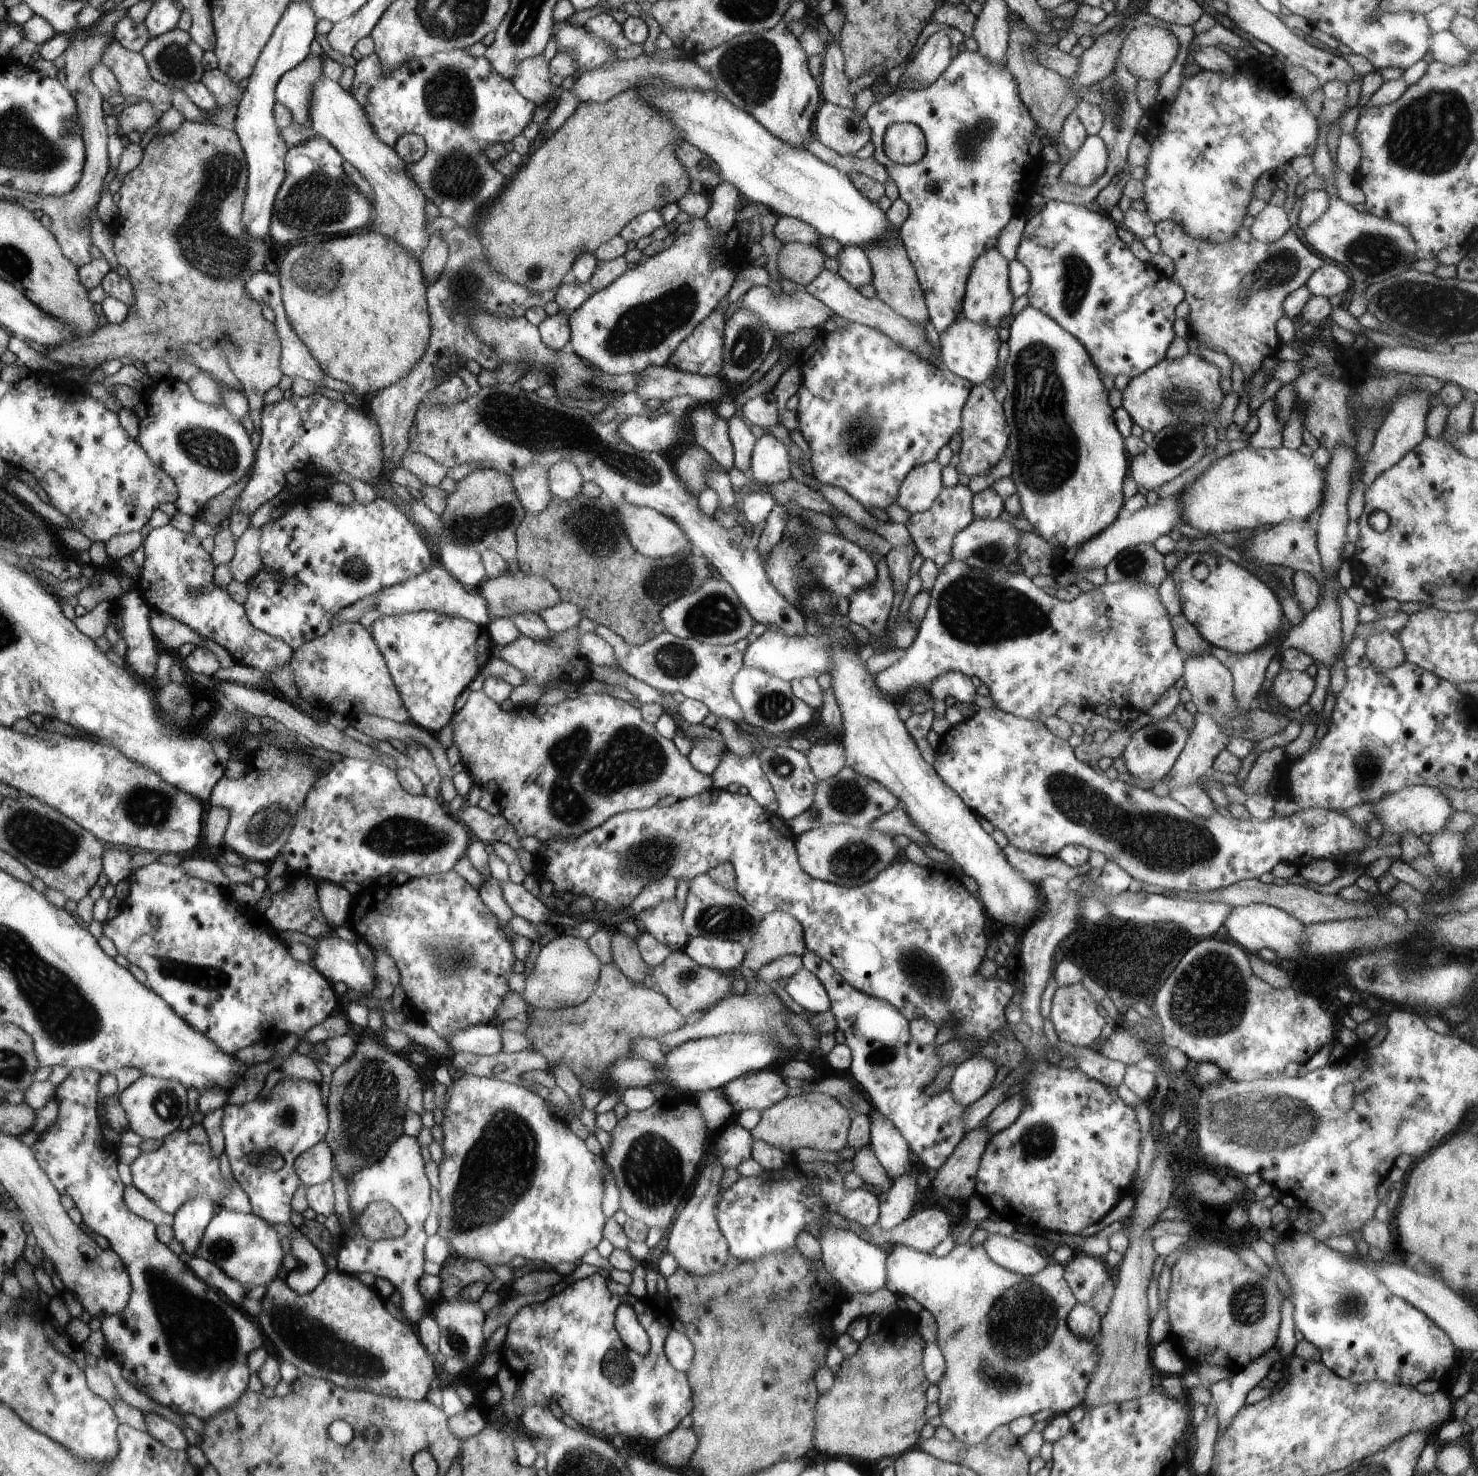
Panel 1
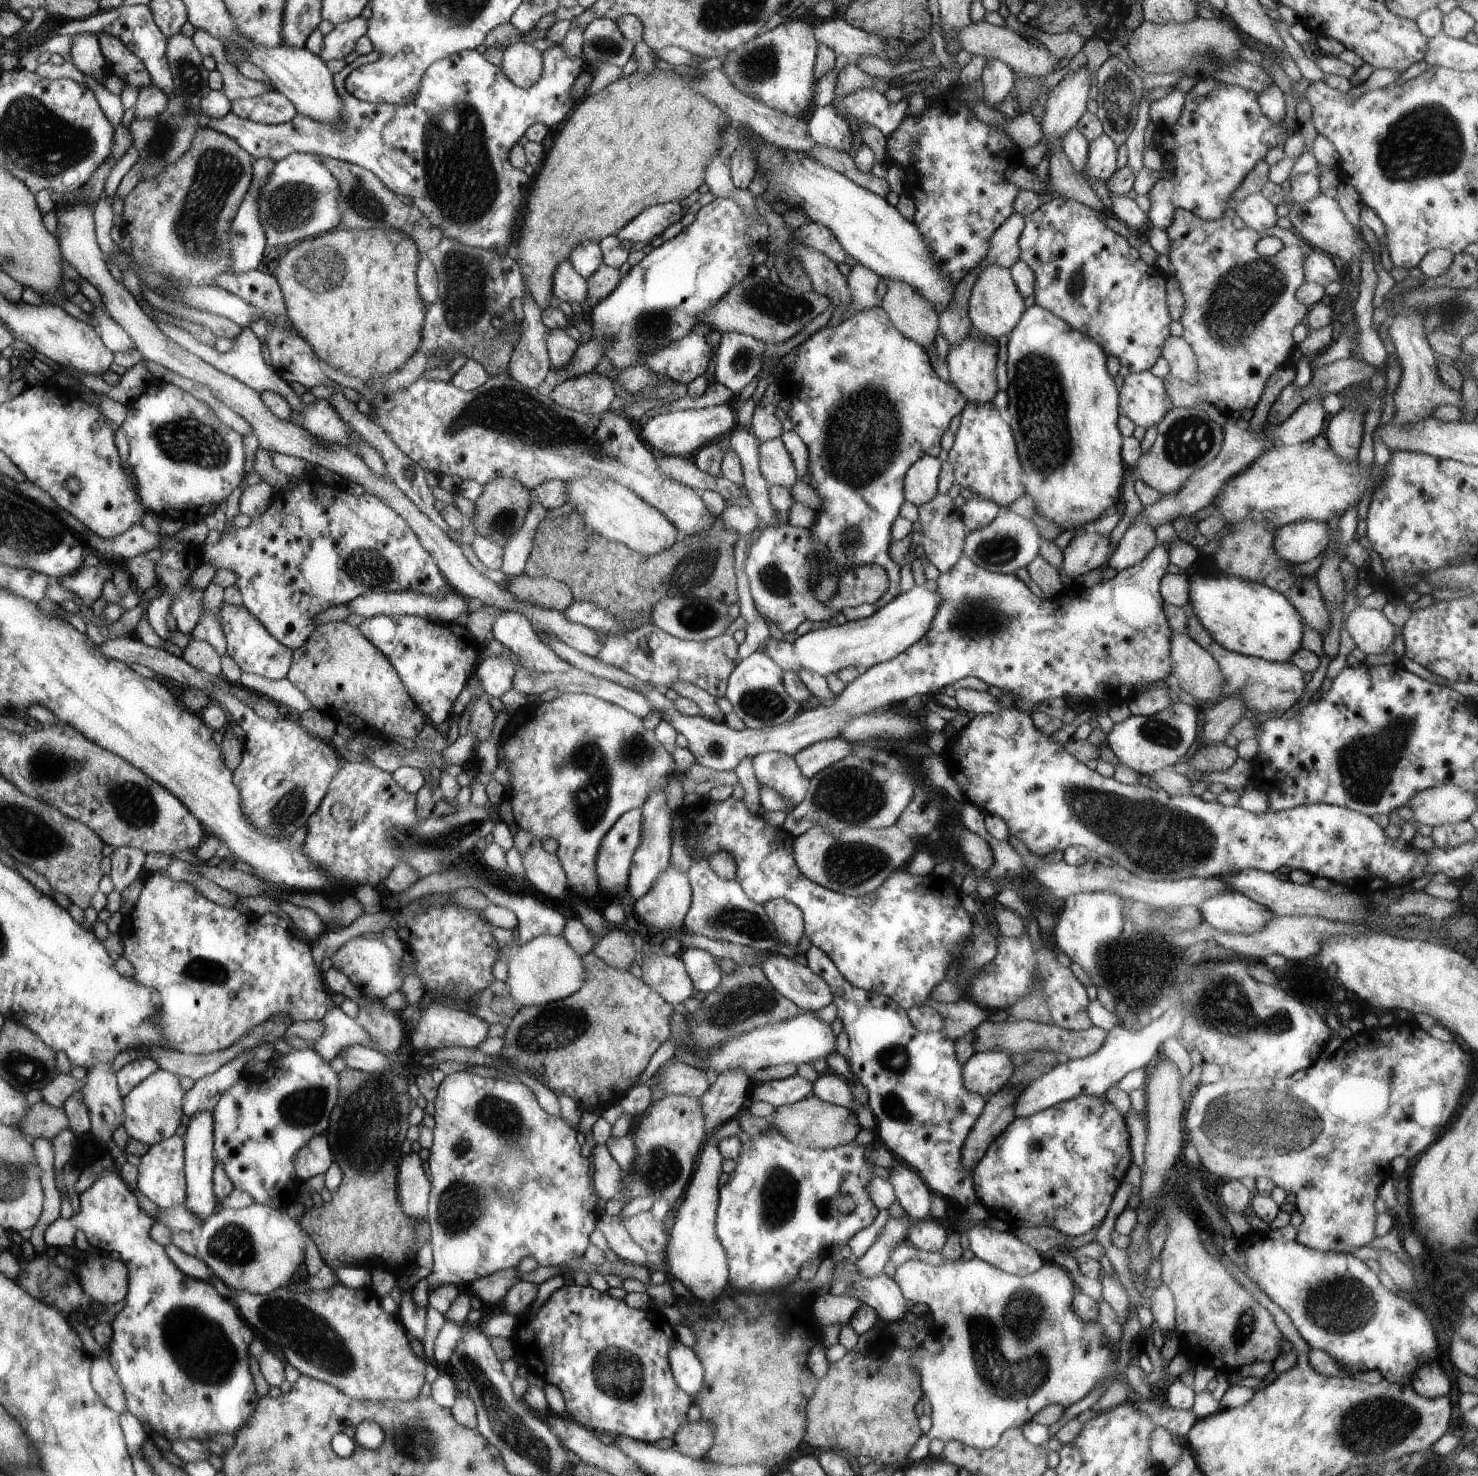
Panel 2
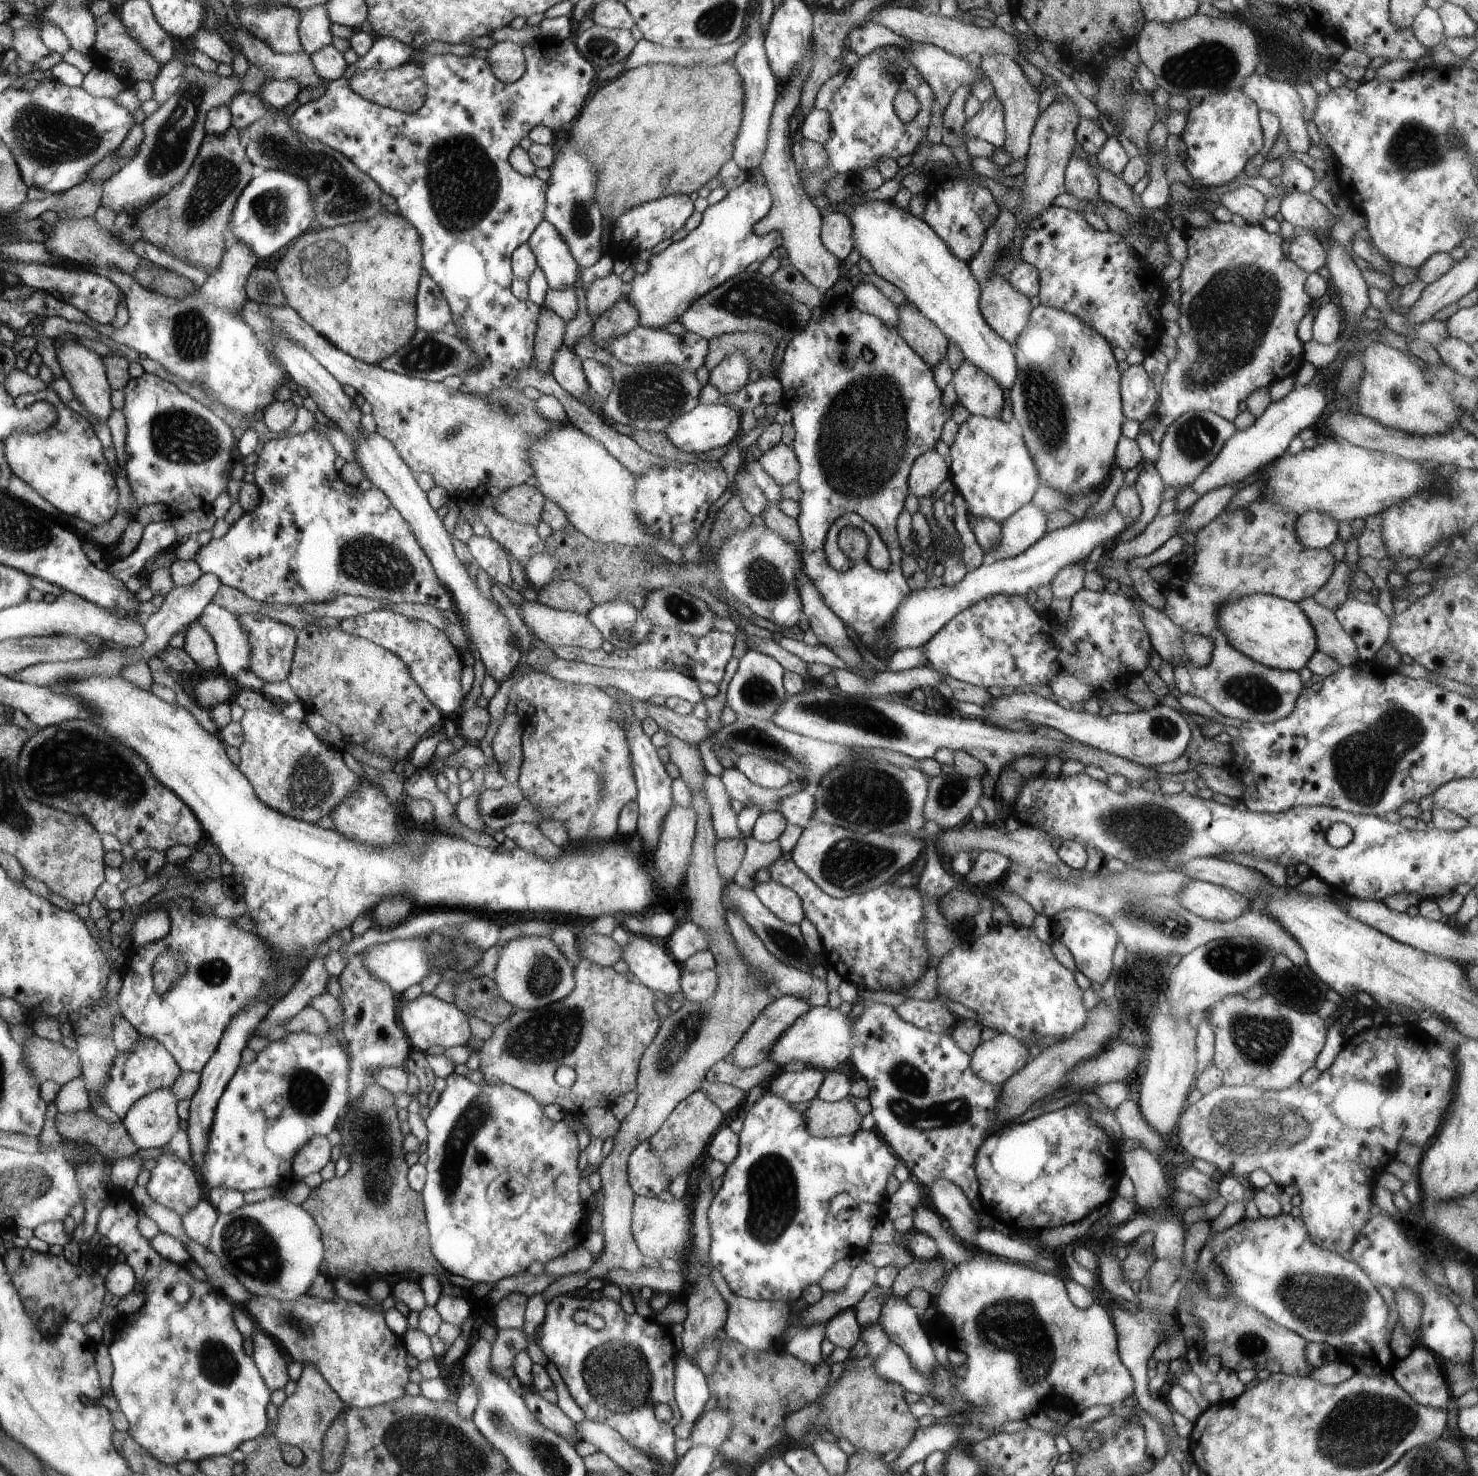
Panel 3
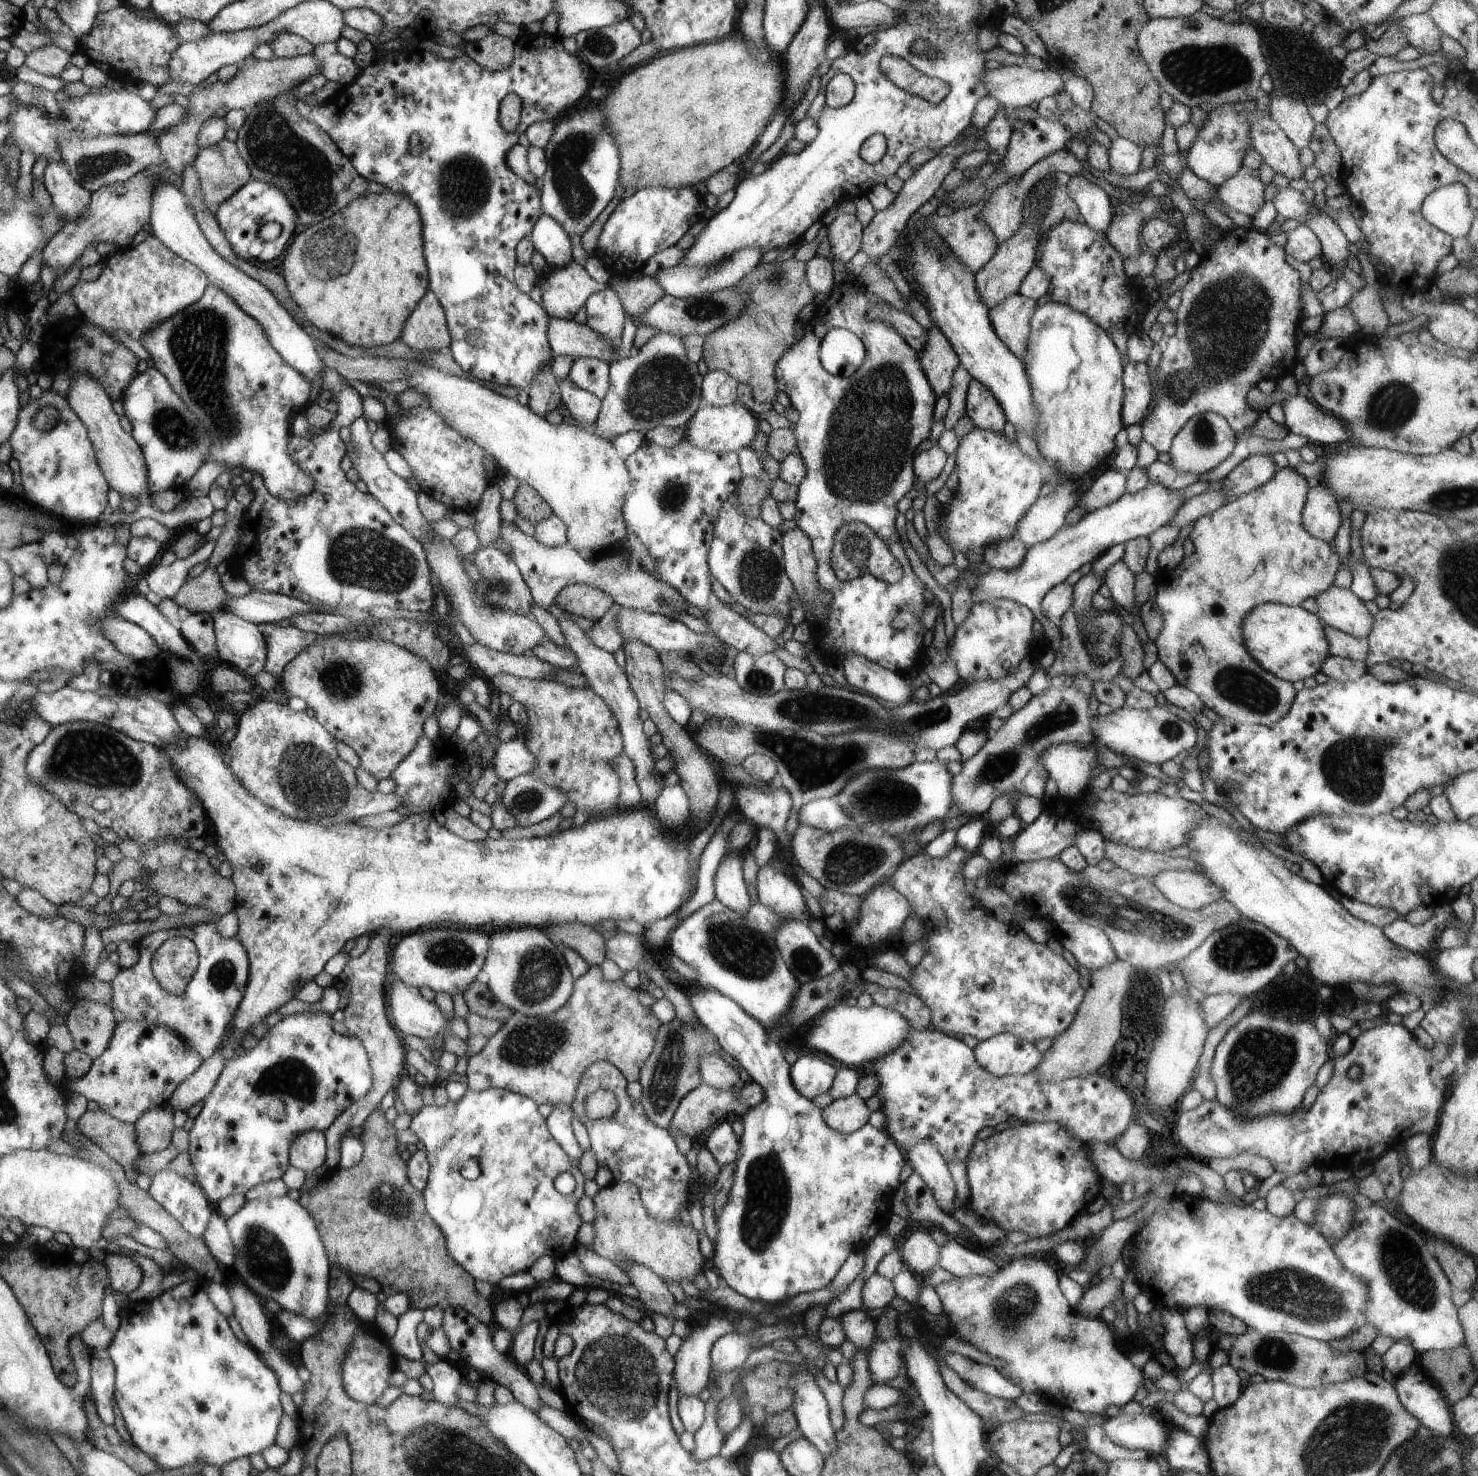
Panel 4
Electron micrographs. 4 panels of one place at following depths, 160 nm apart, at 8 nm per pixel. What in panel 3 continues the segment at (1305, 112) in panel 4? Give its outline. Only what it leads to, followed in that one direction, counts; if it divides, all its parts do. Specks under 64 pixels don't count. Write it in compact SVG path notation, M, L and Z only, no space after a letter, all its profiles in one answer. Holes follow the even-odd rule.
M1254 72L1245 78L1244 84L1241 86L1244 94L1250 100L1253 100L1259 110L1269 110L1278 116L1281 124L1280 134L1284 135L1290 151L1295 153L1306 153L1313 145L1309 137L1305 118L1303 117L1303 102L1298 91L1288 81L1279 81L1270 78L1267 73L1260 74Z

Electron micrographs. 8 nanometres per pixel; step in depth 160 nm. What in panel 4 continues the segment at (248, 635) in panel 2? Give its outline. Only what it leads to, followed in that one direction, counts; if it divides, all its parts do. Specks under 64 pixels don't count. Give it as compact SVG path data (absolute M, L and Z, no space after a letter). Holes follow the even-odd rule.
M260 623L258 625L258 628L260 628L260 630L262 631L262 634L264 635L266 648L267 648L267 659L266 659L265 667L263 668L263 670L265 670L266 672L270 672L270 674L272 674L272 676L274 676L274 678L276 678L278 680L278 683L280 683L282 673L285 672L286 665L292 664L293 658L297 657L298 653L300 653L301 650L308 649L309 646L312 645L314 641L317 641L318 639L321 639L322 637L328 637L328 636L320 636L320 637L318 637L317 634L300 630L299 628L296 628L296 627L294 627L292 625L289 626L289 627L284 627L284 626L279 626L277 623Z

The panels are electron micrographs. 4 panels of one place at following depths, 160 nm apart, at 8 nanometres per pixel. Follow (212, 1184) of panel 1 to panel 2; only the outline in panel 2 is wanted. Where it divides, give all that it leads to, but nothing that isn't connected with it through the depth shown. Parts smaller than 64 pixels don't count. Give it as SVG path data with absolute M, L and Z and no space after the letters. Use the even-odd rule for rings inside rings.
M174 1133L172 1137L149 1147L138 1164L137 1190L149 1198L157 1208L182 1205L186 1201L188 1180L185 1178L185 1138Z

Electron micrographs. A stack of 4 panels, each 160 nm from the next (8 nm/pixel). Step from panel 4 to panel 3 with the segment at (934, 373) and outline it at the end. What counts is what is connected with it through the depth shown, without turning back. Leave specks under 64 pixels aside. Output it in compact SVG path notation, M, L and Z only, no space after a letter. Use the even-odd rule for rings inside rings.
M912 303L897 306L895 329L906 344L919 354L932 368L947 358L949 338L926 318Z

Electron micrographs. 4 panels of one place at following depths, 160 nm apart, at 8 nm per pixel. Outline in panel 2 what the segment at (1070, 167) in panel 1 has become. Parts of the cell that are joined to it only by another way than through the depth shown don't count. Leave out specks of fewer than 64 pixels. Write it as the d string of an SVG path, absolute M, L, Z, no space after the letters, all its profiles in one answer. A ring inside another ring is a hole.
M1106 133L1089 142L1088 154L1083 168L1088 179L1106 182L1118 170L1118 147Z

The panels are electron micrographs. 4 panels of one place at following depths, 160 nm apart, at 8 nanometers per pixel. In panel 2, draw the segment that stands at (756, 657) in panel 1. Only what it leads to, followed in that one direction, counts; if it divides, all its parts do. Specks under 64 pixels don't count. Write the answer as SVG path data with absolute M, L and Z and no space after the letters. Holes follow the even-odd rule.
M915 585L910 591L898 595L868 618L847 620L842 625L811 631L799 636L792 643L770 636L762 642L763 651L783 672L797 673L799 670L808 669L826 677L848 667L869 669L897 657L918 642L930 628L940 601L941 597L937 592L927 590L924 585Z

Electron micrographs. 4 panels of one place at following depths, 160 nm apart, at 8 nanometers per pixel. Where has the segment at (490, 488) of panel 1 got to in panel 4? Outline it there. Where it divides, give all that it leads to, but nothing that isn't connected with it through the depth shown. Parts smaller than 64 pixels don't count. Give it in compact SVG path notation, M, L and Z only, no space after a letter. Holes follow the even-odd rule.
M520 482L511 501L516 506L517 516L529 520L533 525L537 525L553 514L549 503L528 483Z

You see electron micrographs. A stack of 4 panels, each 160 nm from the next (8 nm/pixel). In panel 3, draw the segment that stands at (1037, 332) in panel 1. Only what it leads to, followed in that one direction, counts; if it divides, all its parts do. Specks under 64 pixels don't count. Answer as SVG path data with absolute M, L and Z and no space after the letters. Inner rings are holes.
M1039 305L1031 310L1026 328L1022 330L1015 340L1014 350L1018 374L1017 379L1010 389L1010 404L1012 404L1014 418L1013 424L1018 428L1023 442L1026 443L1030 454L1033 456L1040 484L1044 483L1046 486L1057 491L1060 490L1068 496L1102 490L1115 471L1115 448L1118 441L1123 437L1121 426L1126 419L1121 407L1119 383L1121 373L1118 371L1118 357L1114 353L1114 349L1101 334L1098 334L1098 331L1095 331L1089 324L1082 322L1082 319L1079 319L1077 316L1054 307Z

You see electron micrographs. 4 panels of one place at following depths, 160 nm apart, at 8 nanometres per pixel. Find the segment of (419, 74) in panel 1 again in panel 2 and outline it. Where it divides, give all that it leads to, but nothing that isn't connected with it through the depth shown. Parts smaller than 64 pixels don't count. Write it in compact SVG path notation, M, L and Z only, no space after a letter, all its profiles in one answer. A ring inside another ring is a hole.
M139 4L117 7L110 10L100 10L100 12L82 21L67 19L63 21L61 28L58 26L56 32L58 35L75 35L76 33L92 33L99 36L102 33L114 35L130 49L130 52L142 59L150 75L151 84L166 94L168 100L172 100L175 96L173 91L173 74L168 66L167 58L164 56L168 39L156 26L151 8L148 5ZM560 44L542 54L541 79L530 89L518 87L507 79L501 67L488 62L477 49L468 49L433 62L426 70L413 101L403 105L388 105L362 101L351 95L345 87L353 70L378 60L380 55L374 49L367 55L359 55L352 63L346 63L339 73L333 74L336 90L345 104L338 123L324 123L306 115L296 115L290 122L269 125L240 118L232 110L219 119L208 118L202 112L199 118L204 127L237 139L254 159L269 158L278 162L292 153L316 153L357 164L377 175L397 195L410 196L413 205L447 237L472 248L497 250L503 256L517 242L522 216L526 212L527 192L532 186L532 179L523 170L511 166L508 153L534 123L551 127L560 124L568 116L572 108L570 86L584 66L582 56L568 58Z

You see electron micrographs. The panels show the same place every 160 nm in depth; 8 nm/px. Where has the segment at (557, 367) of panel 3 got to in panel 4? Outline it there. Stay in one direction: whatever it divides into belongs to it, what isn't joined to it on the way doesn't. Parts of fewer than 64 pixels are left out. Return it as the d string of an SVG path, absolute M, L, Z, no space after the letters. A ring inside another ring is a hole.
M568 377L561 381L560 391L568 412L578 422L579 427L587 429L595 422L601 407L601 400L595 394L580 388Z

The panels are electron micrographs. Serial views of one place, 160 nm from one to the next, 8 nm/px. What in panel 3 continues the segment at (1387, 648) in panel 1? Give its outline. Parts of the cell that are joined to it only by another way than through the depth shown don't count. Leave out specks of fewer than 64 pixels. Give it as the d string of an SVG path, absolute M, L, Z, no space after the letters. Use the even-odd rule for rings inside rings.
M1347 598L1335 611L1337 621L1352 637L1359 651L1359 660L1372 661L1376 652L1389 639L1391 620L1380 607Z

